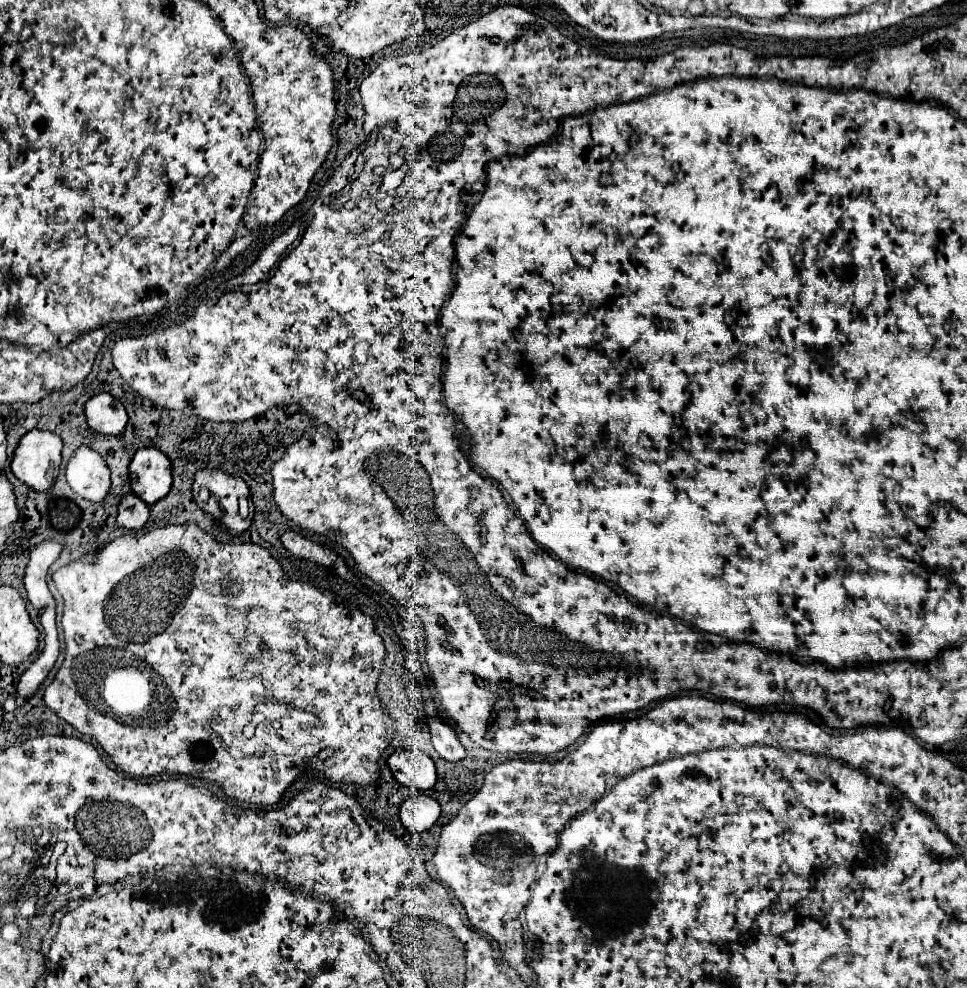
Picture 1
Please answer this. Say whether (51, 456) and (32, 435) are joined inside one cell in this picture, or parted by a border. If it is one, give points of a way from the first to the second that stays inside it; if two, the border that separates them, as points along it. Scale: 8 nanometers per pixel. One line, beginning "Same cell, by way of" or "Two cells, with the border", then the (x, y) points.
Same cell, by way of (46, 442)

